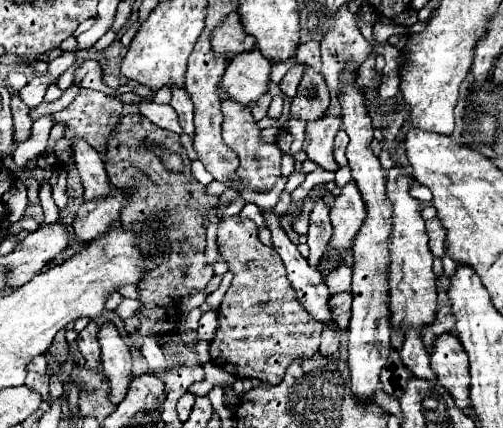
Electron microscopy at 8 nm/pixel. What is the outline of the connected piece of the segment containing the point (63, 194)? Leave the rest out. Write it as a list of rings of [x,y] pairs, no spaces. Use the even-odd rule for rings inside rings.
[[[60,168],[58,170],[57,182],[52,190],[52,196],[59,208],[59,211],[63,209],[67,205],[68,197],[67,197],[67,179],[68,173],[65,171],[65,168]]]

